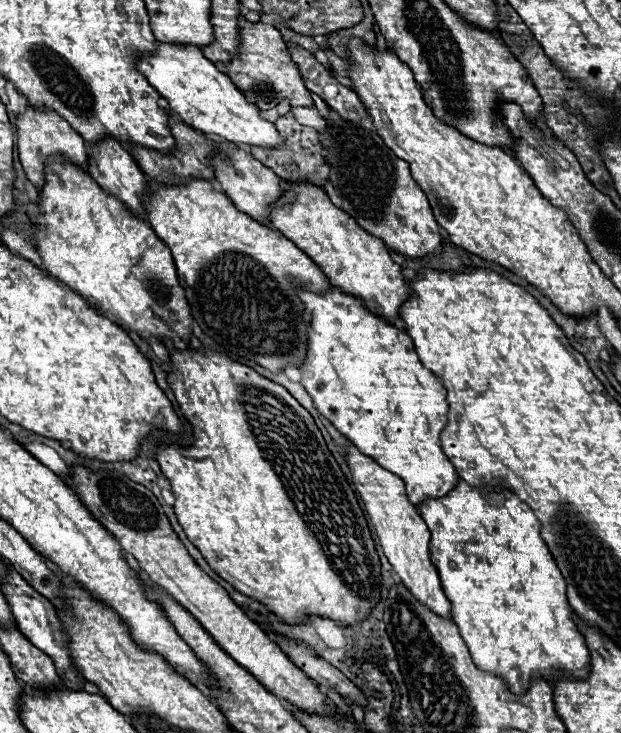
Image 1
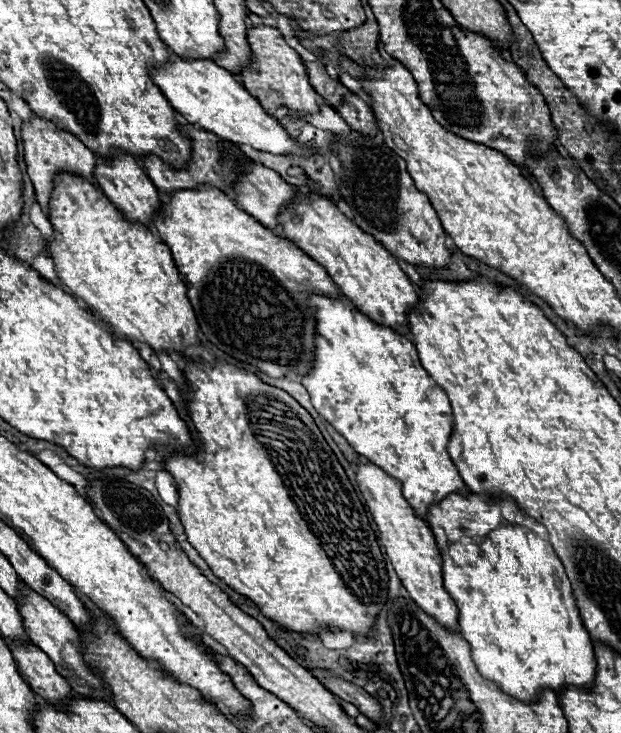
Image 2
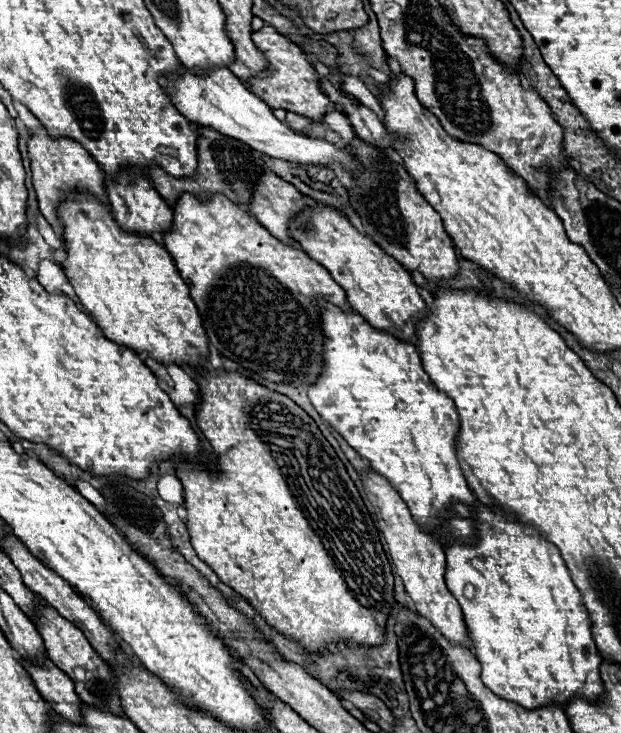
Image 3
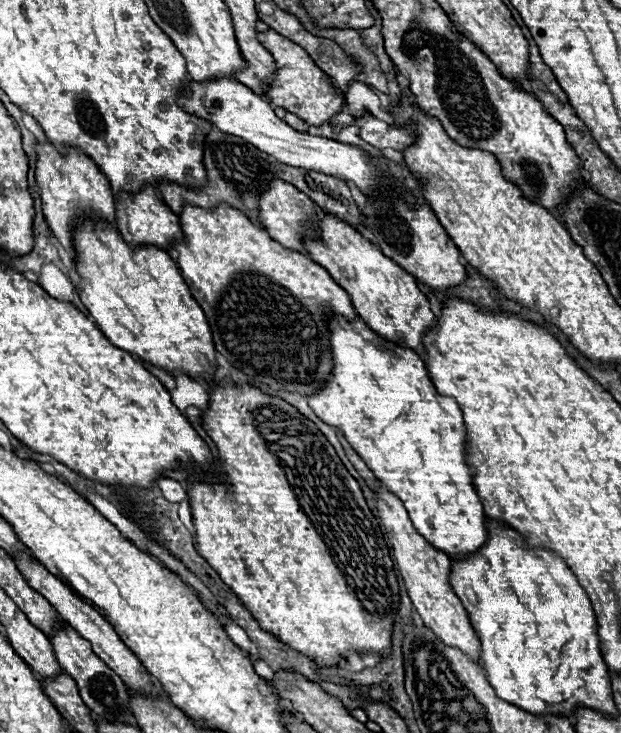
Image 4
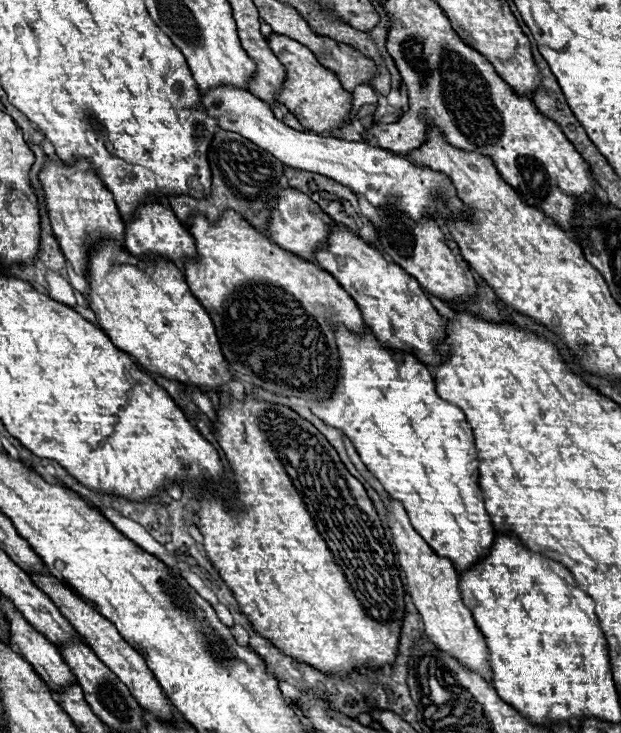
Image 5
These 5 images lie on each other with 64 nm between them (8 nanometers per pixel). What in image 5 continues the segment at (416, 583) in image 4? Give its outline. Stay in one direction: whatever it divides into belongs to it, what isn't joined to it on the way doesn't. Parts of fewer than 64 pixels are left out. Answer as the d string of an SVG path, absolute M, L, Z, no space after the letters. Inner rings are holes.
M388 498L384 502L384 506L388 510L386 518L388 518L388 526L394 536L398 560L400 560L400 566L402 566L406 580L408 580L408 592L410 592L412 602L424 620L424 632L428 634L428 638L432 642L436 642L436 646L440 646L440 650L450 652L460 662L468 664L470 670L476 670L486 682L492 682L486 642L484 642L480 630L476 628L470 610L462 604L462 598L458 592L458 572L456 572L454 564L448 558L438 556L424 542L424 538L412 528L408 514L398 500Z

